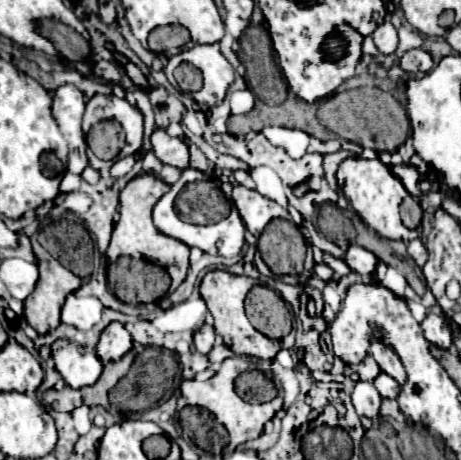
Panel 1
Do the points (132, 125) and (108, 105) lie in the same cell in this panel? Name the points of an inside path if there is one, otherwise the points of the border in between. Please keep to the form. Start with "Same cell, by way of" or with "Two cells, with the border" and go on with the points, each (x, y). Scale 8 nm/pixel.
Same cell, by way of (123, 111)

